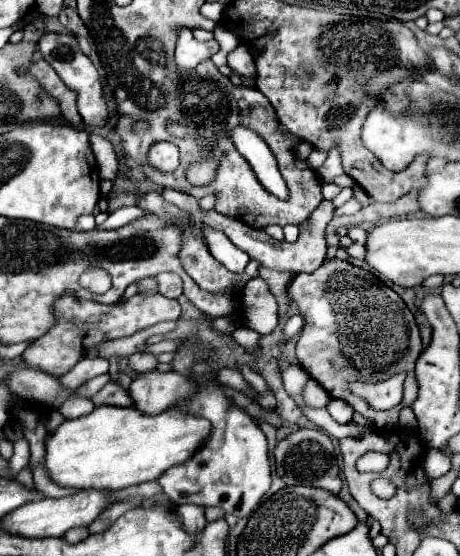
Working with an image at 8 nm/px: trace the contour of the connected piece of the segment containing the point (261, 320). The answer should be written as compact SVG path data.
M251 278L243 290L243 310L245 310L245 324L253 330L265 330L261 334L269 334L275 330L277 326L277 302L269 290L269 284L263 280L263 278Z

